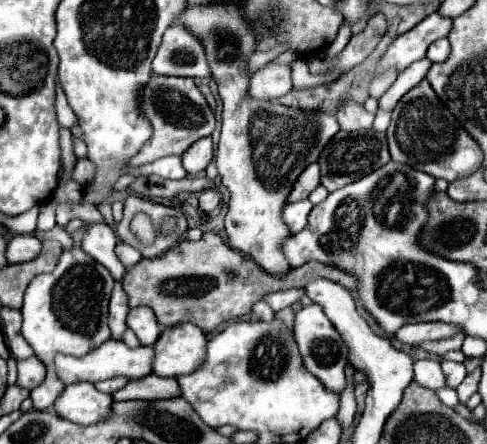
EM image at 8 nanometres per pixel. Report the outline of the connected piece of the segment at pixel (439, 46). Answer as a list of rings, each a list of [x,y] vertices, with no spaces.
[[[440,38],[434,44],[430,44],[426,58],[430,58],[432,62],[444,62],[448,58],[448,54],[450,54],[450,42],[448,42],[448,38]]]

